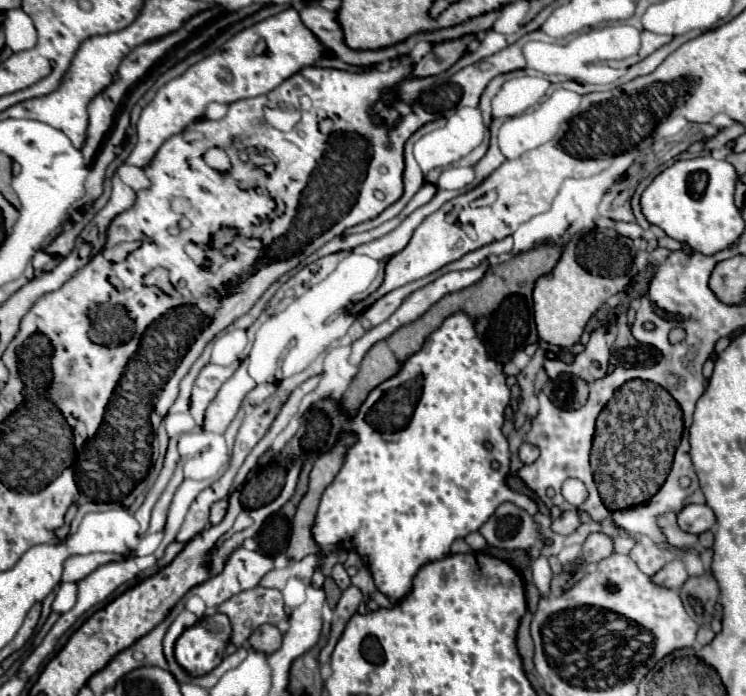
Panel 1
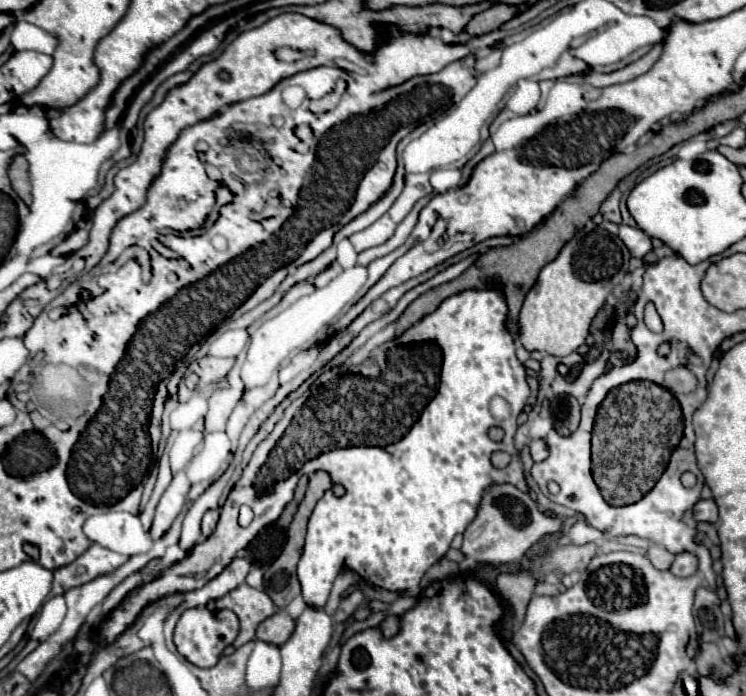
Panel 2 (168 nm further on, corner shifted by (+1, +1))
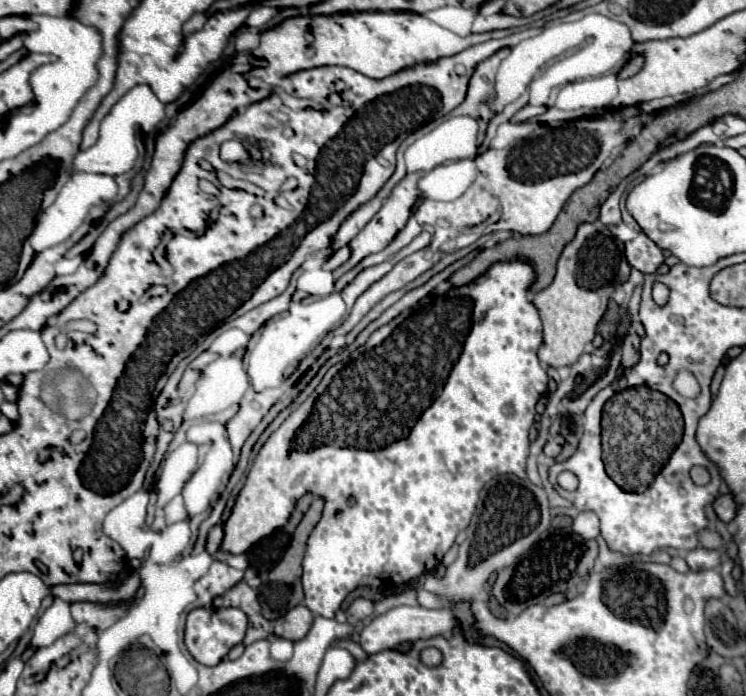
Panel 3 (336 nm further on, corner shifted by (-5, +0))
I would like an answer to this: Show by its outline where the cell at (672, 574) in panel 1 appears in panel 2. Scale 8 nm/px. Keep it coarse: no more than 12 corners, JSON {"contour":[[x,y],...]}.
{"contour":[[677,554],[671,564],[675,576],[693,576],[697,572],[697,556]]}

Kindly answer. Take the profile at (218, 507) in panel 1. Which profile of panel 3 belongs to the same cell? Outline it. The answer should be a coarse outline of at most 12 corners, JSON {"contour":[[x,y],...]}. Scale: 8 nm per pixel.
{"contour":[[213,525],[207,537],[207,551],[215,555],[223,541],[223,525]]}

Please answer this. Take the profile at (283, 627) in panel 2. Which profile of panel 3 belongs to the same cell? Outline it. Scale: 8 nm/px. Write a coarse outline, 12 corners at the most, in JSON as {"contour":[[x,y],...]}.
{"contour":[[297,605],[275,621],[275,635],[299,641],[311,629],[313,613]]}

